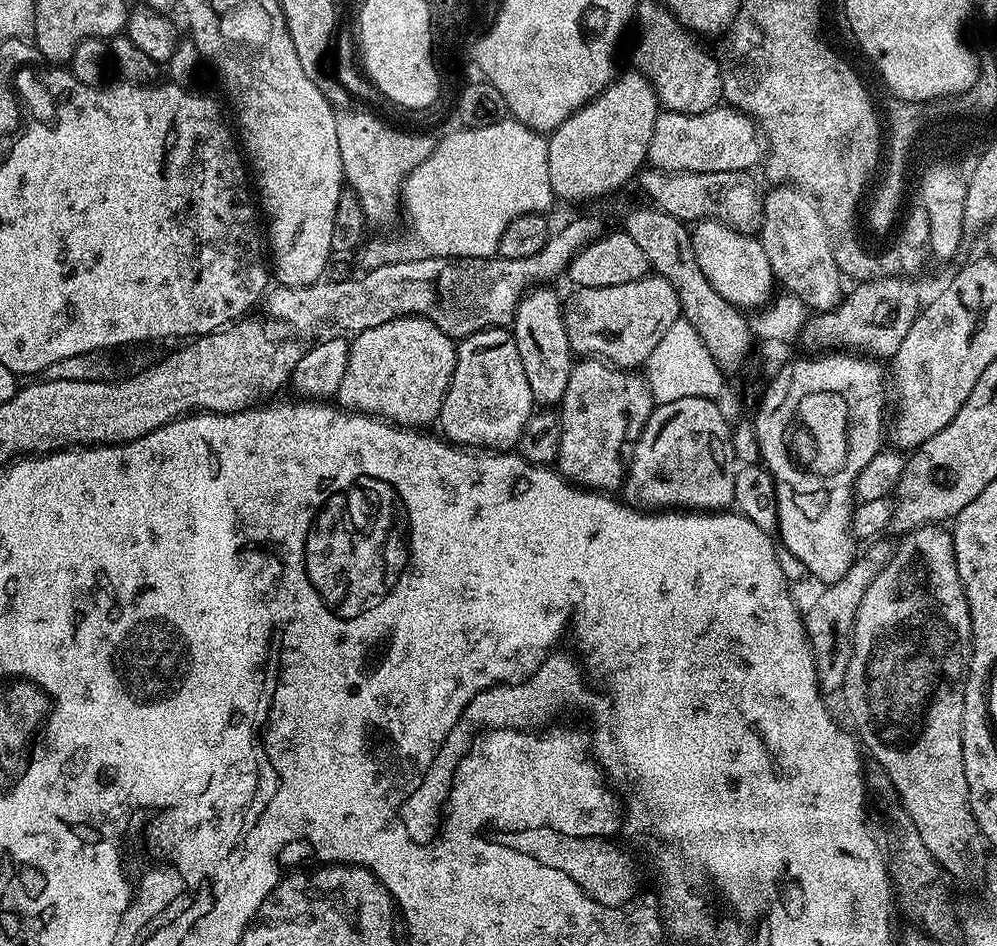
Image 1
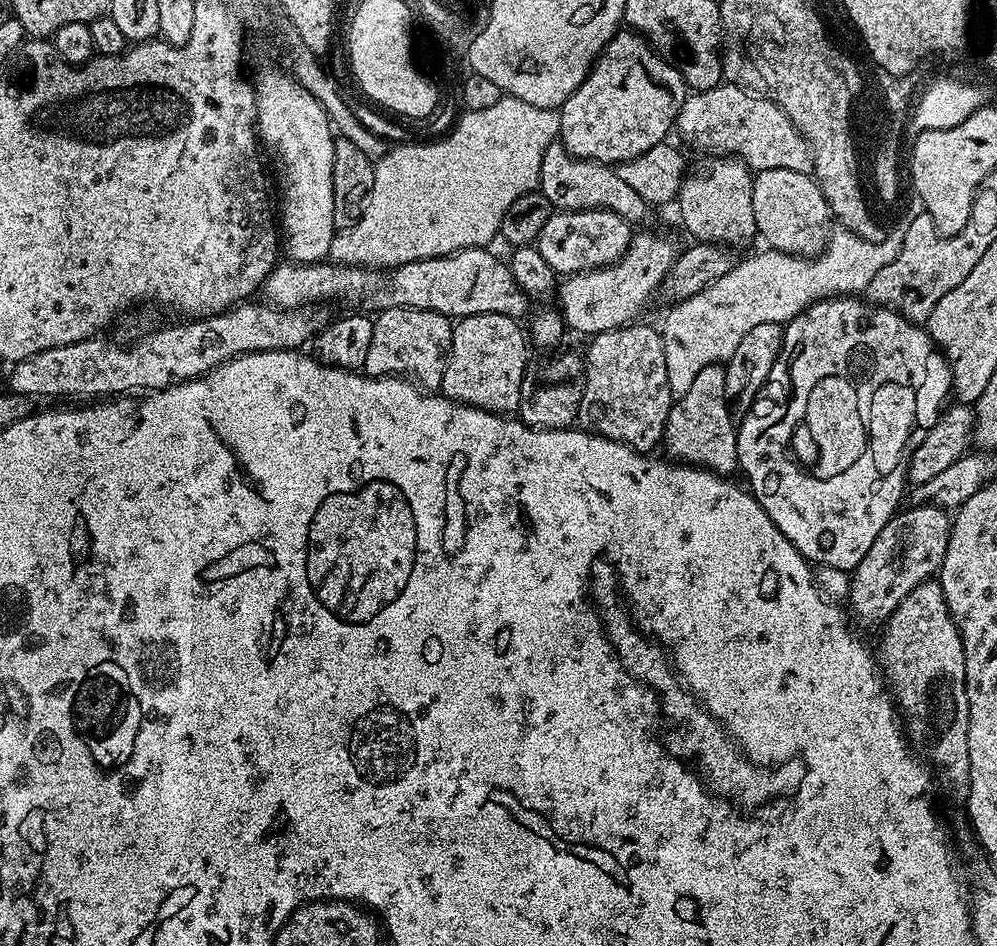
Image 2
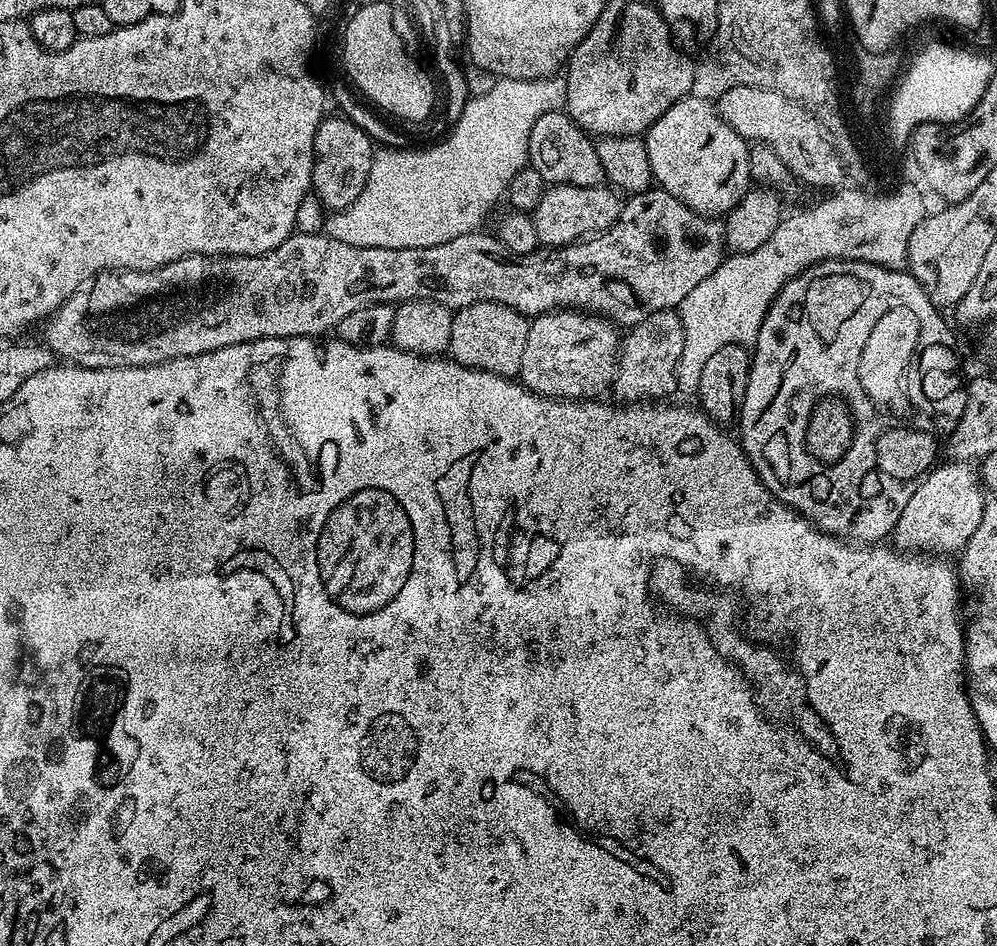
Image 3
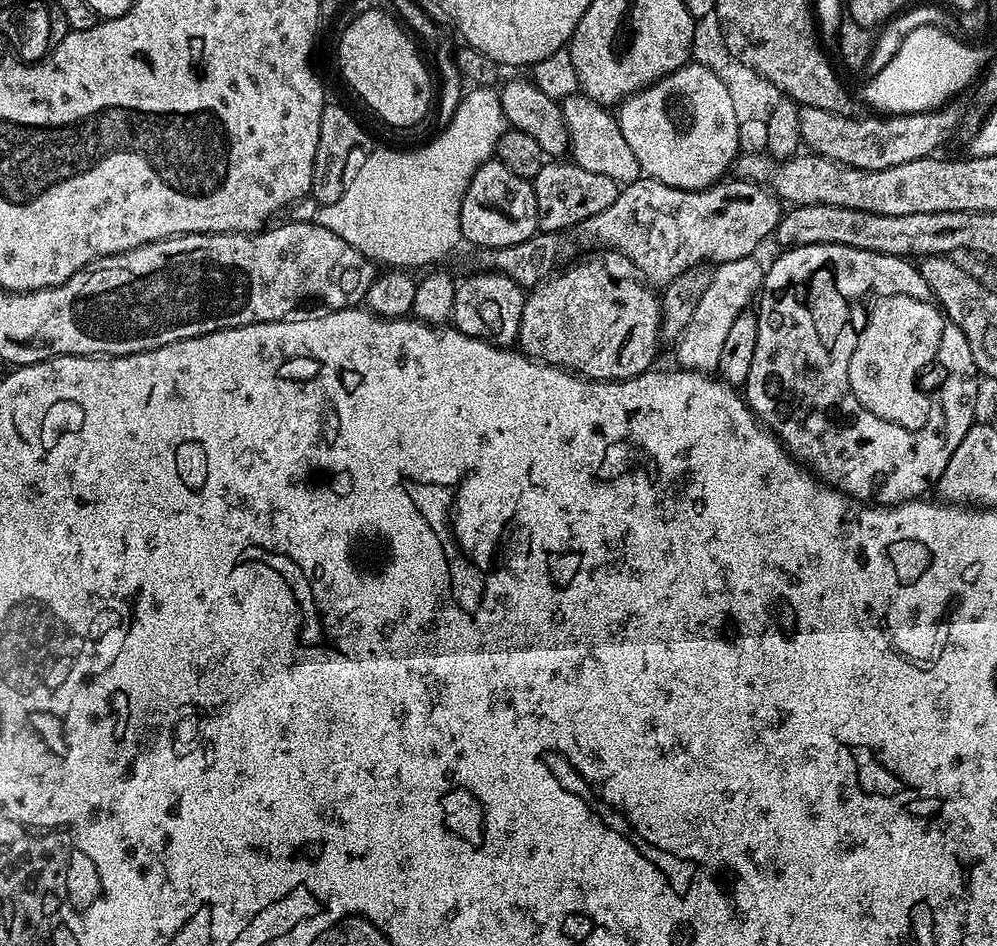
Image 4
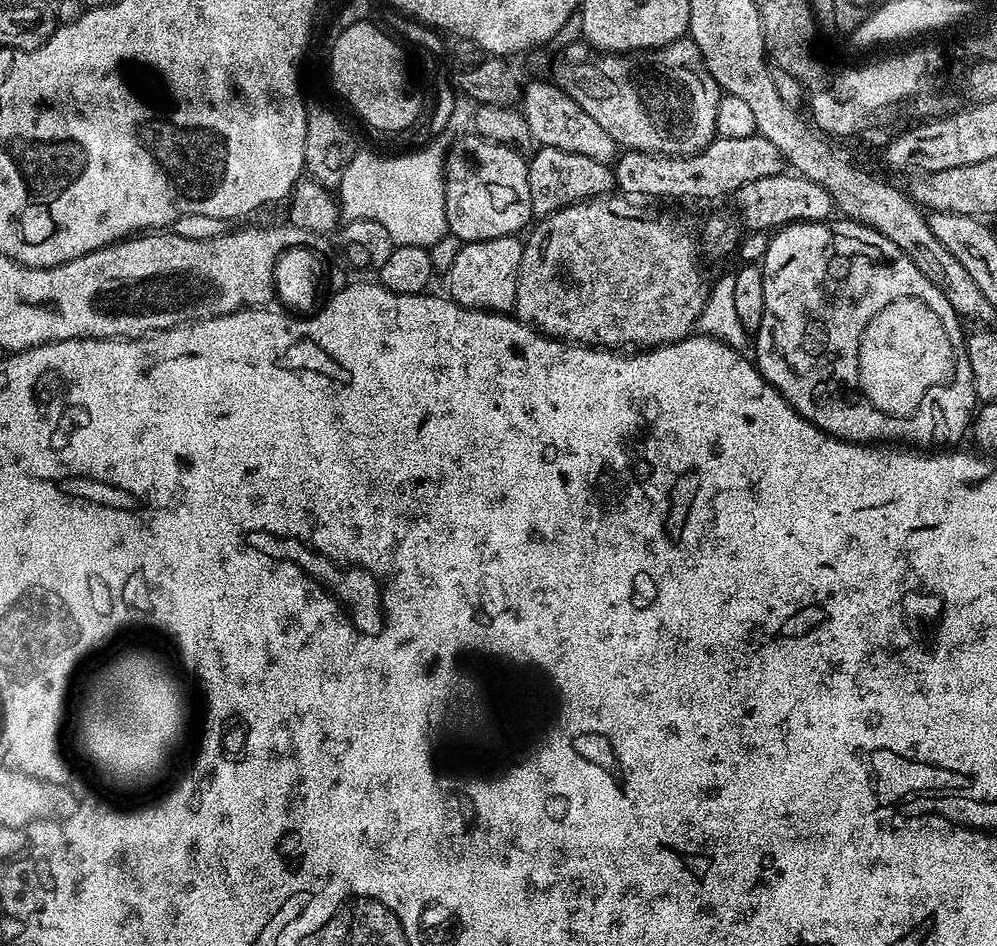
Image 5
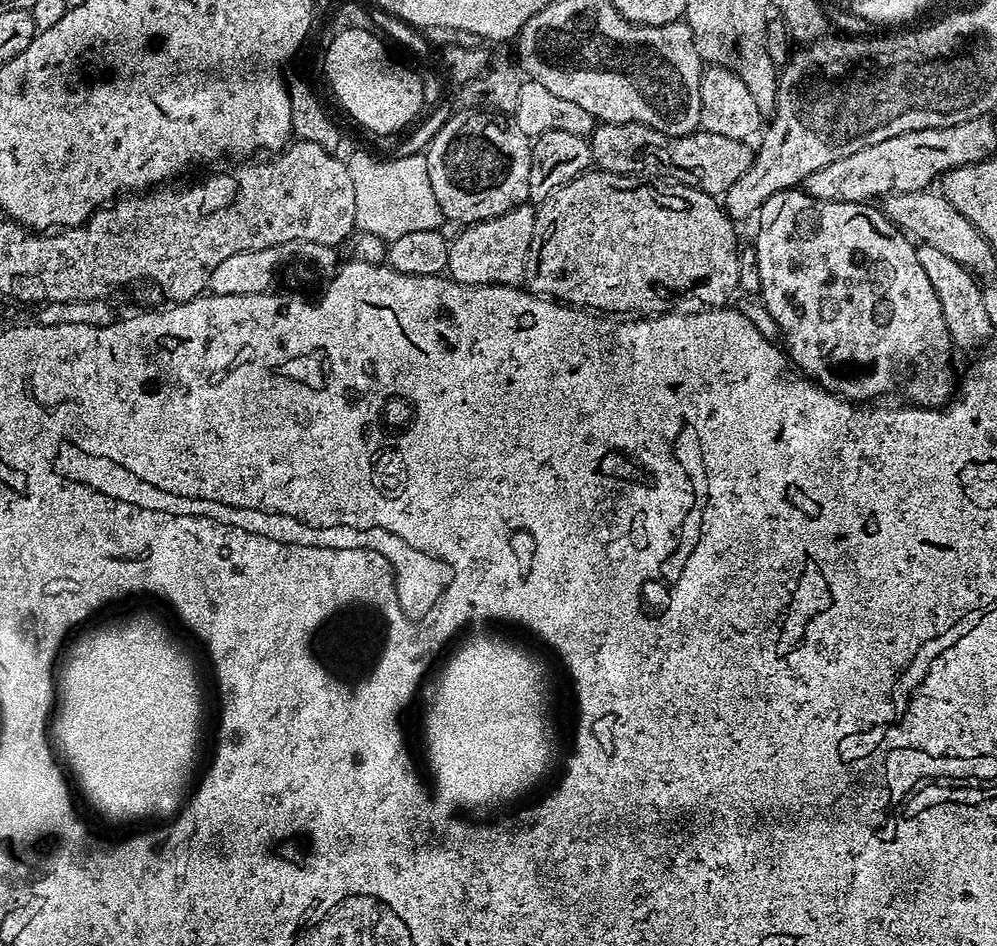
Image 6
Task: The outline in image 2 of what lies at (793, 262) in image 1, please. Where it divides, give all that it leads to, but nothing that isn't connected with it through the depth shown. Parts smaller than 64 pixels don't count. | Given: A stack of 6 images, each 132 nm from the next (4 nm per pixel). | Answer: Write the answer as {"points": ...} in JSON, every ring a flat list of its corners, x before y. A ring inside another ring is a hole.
{"points":[[781,168,755,173,752,177,752,201,759,239,764,239,771,251,811,258,828,245,828,200,809,173]]}

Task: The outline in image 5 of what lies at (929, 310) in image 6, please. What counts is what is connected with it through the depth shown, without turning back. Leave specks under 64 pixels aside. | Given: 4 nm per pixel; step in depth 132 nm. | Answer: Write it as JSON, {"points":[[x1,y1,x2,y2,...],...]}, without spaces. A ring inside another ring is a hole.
{"points":[[836,218,831,222,785,224,771,233,762,267,766,310,759,328,754,332,754,363,766,382,784,395,796,413,811,424,817,424,828,435,837,436,839,440,849,440,851,444,876,446,881,442,899,442,904,446,959,445,956,443,966,436,978,408,974,378,970,374,966,332,959,316,954,317,954,330,957,332,956,344,952,348,958,358,956,364,960,366,956,384,932,388,924,398,924,404,918,408,920,412,914,420,900,422,880,416,856,394,856,378,852,376,856,374,856,368,852,368,852,362,856,362,856,348,866,326,870,324,870,316,874,316,876,310,888,302,900,304,902,300,910,300,912,294,918,294,936,310,954,310,942,290,938,290,938,286,934,286,934,282,930,282,930,278,926,278,926,274,922,274,922,270,918,270,918,266,914,266,914,262,910,262,910,258,906,258,898,246,894,246,894,242,890,242,890,238,857,220,847,218]]}

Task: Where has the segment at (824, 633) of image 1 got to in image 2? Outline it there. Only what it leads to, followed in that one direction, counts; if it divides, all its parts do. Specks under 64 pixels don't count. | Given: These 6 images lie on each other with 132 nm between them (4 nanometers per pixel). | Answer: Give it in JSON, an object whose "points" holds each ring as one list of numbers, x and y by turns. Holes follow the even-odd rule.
{"points":[[917,504,897,511,890,522,882,526,882,534,874,538,874,546,866,550,866,558,850,573,852,585,848,588,848,604,853,614,864,624,887,621,914,586,939,573,946,558,951,529,949,513,937,505]]}

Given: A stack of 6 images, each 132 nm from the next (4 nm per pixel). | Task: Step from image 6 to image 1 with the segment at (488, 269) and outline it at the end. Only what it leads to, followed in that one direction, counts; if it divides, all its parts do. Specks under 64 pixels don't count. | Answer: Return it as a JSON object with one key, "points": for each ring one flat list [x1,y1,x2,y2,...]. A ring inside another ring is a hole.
{"points":[[507,327,478,330,456,344,453,378,438,419,439,431,451,443,473,450,515,449,533,411,530,382,526,382,518,346]]}

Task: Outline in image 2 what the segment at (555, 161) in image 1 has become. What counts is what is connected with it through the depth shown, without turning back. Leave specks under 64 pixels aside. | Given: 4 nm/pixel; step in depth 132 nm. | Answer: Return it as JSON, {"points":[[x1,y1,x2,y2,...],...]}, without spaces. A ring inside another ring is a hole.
{"points":[[621,30,610,38,588,76,559,108,559,143,574,157,618,166,669,139,686,85,674,64,662,59,638,32]]}

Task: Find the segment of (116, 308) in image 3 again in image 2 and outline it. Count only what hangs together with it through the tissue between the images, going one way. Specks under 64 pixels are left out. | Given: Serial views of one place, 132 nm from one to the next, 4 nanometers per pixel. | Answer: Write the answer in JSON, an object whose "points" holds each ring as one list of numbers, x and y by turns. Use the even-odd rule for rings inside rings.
{"points":[[637,231,621,260,604,268,591,268,588,272,563,277,558,284,558,311,565,325,571,331,573,328,576,332,595,334,633,323,639,317,636,315,651,302,652,295,661,291,666,274,671,272,677,255,678,248,666,237,656,232],[487,247,467,248,449,256,406,262,387,270,357,268,335,262,280,262,264,279,262,296,277,308,302,308,324,302,320,300,345,300,348,304,365,304,376,314,386,308,418,308,436,311,449,318,491,312,506,314,515,320,527,317,530,298,516,285,507,263,488,251,492,250]]}

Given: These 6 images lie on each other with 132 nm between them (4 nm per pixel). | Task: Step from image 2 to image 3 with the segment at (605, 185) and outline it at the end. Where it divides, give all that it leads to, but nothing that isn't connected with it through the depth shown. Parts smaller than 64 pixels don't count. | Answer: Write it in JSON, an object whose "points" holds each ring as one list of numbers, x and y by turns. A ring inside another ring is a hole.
{"points":[[567,111,542,114,530,130,528,164,542,174,545,185,601,186,605,183,602,162,593,137,568,117]]}

